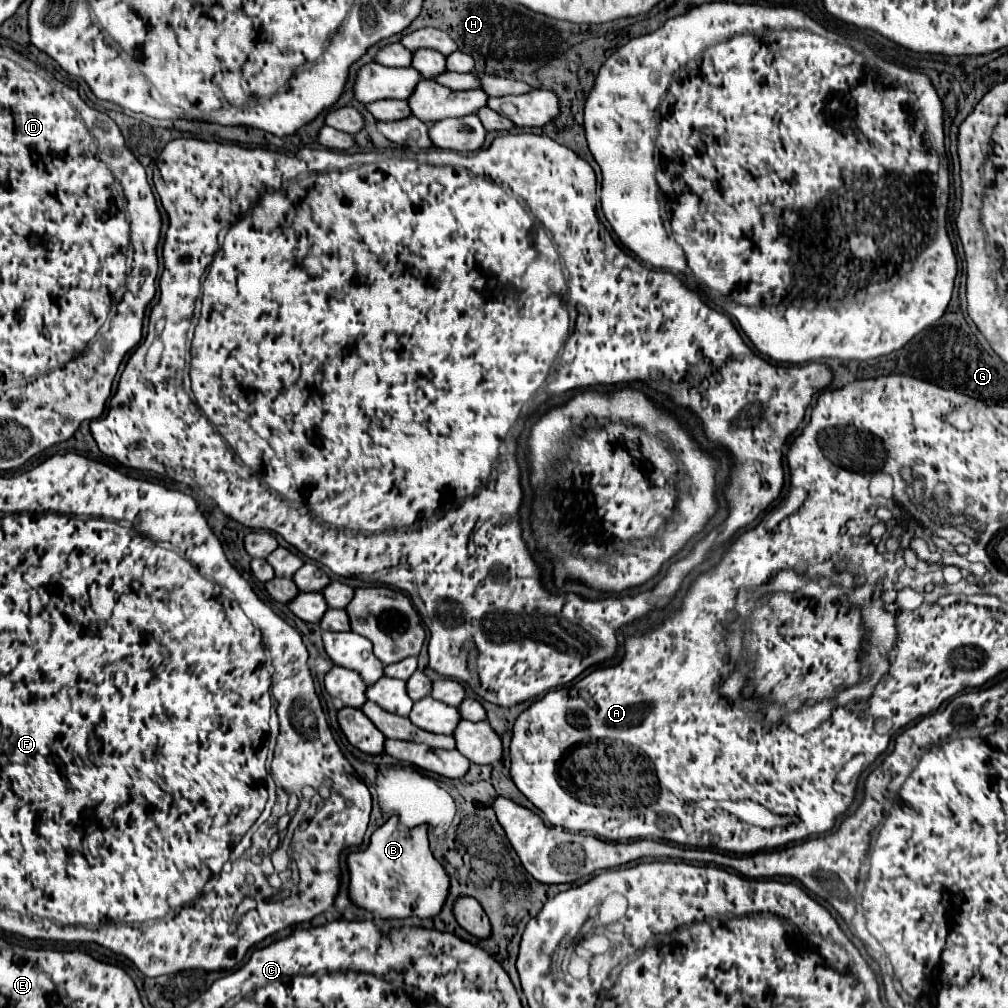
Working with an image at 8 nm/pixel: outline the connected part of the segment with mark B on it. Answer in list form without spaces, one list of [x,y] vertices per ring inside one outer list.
[[[393,816],[373,832],[369,846],[363,852],[351,854],[347,862],[351,872],[351,900],[359,908],[377,912],[381,918],[431,918],[439,914],[447,898],[449,876],[429,850],[427,826],[405,830]]]

